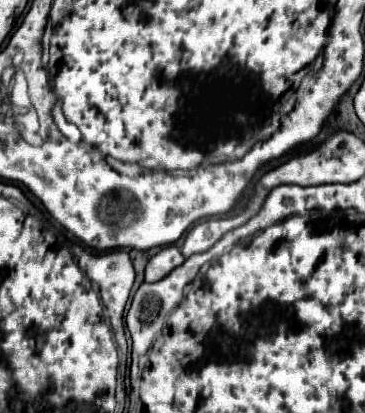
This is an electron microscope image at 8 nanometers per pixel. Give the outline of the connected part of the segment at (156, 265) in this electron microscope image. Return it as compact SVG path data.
M166 246L162 248L156 256L150 258L146 266L146 282L156 282L168 276L174 268L178 268L184 262L182 252L176 246Z

